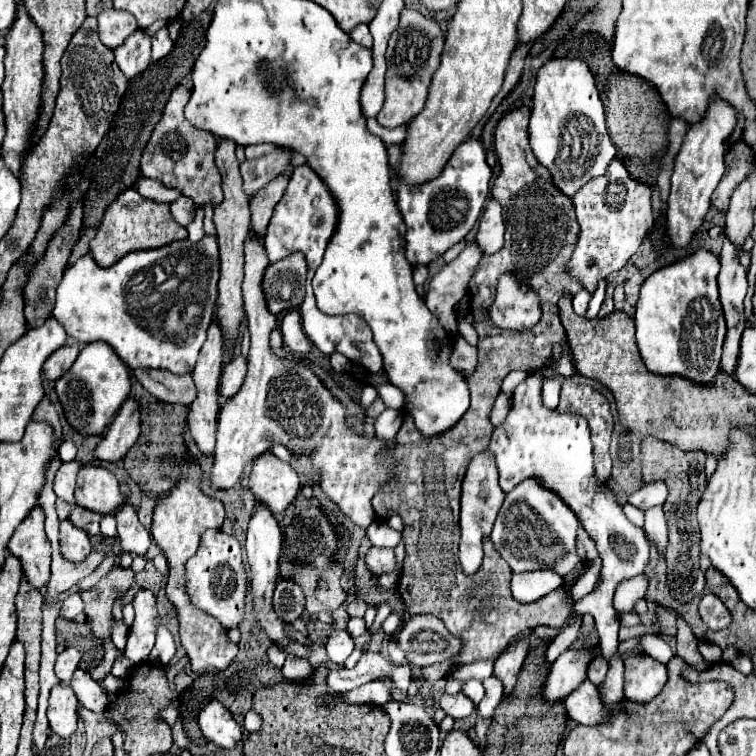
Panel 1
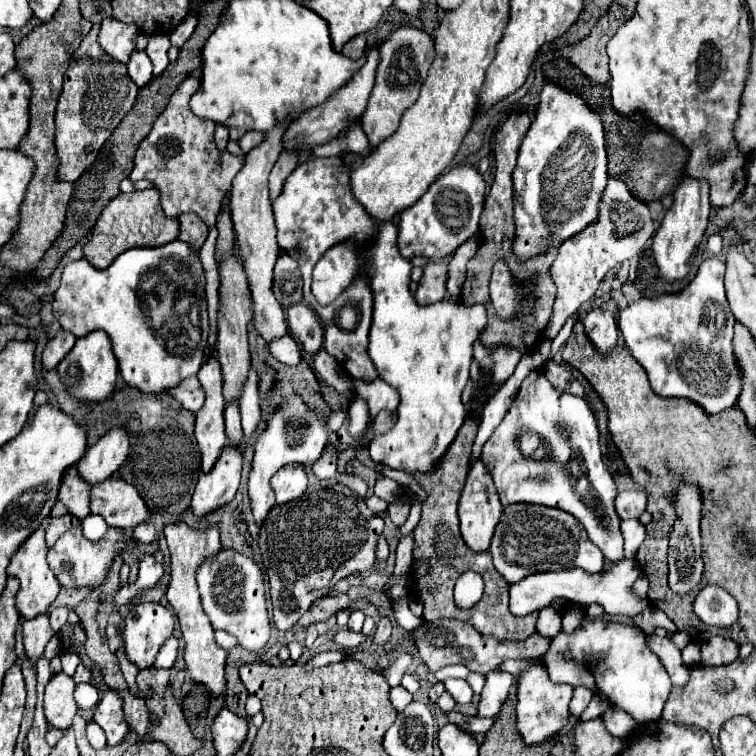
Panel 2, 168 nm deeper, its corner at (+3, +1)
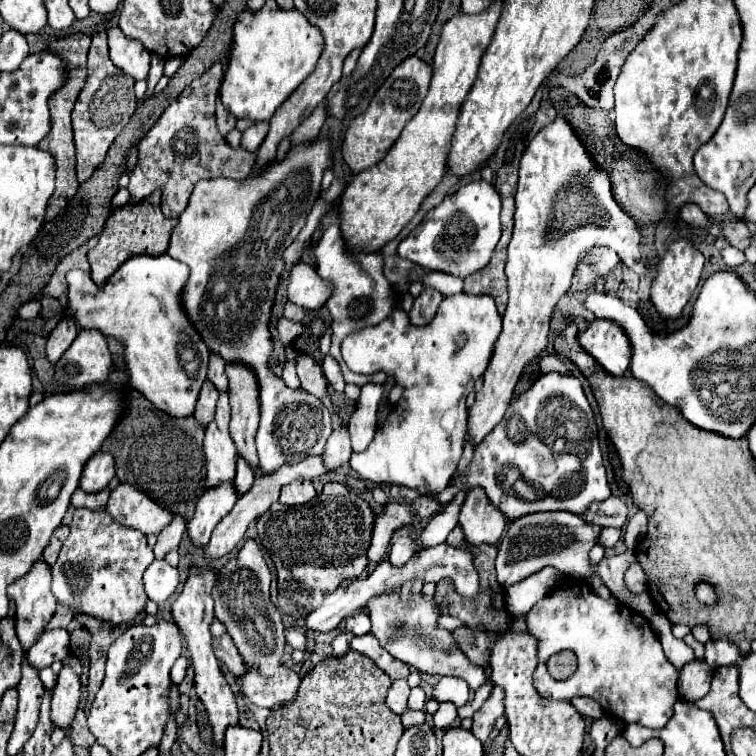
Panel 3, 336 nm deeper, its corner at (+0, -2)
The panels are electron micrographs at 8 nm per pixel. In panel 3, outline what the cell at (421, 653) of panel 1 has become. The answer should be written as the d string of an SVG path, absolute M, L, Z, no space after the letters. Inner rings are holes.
M458 627L452 631L452 637L458 645L458 649L468 657L468 661L476 667L488 667L492 647L490 647L490 637L482 629L468 629L468 627Z

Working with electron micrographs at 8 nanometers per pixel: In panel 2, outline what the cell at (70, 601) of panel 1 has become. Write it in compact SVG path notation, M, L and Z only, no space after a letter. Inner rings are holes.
M55 608L51 612L51 628L55 634L59 634L61 626L67 622L67 616L69 616L69 610L67 608Z

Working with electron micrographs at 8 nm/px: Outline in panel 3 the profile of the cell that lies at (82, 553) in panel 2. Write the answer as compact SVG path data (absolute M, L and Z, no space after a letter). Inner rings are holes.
M76 509L70 525L70 535L62 545L58 561L52 565L52 593L58 599L58 603L70 605L74 611L88 613L114 625L126 623L144 609L146 593L142 587L142 573L152 561L154 553L146 541L146 535L130 527L122 527L120 523L114 523L114 519L110 519L106 511Z

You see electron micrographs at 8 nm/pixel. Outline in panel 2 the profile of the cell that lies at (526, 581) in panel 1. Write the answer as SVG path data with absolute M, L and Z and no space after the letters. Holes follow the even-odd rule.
M619 560L617 564L609 566L607 570L599 572L599 574L587 574L583 572L581 568L567 568L567 570L559 570L559 572L539 572L539 574L531 574L527 578L523 578L521 582L517 584L511 584L511 612L515 616L525 616L525 614L531 614L531 612L539 612L547 606L553 604L555 598L561 598L561 600L569 600L569 602L577 602L577 604L593 604L593 602L599 602L601 606L605 606L605 612L607 614L621 614L621 616L637 616L641 614L647 606L649 606L649 600L647 598L641 598L641 596L635 596L631 592L631 586L633 582L637 580L637 576L641 574L641 568L635 560Z

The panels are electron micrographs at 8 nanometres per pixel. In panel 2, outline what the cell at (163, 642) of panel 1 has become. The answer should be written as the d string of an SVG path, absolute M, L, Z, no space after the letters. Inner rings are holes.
M171 636L165 642L165 646L161 646L157 660L155 660L155 668L173 668L175 658L177 658L177 638Z

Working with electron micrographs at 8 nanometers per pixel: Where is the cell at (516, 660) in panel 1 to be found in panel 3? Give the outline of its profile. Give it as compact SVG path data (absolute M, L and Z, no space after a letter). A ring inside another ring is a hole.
M492 687L492 693L486 699L486 703L472 717L472 721L474 721L472 733L484 743L488 739L490 731L494 729L494 721L502 715L504 715L504 691L502 691L502 687Z

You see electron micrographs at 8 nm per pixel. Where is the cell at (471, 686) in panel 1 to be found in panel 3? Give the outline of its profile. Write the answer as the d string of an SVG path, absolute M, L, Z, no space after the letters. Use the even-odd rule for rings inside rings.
M442 677L436 683L432 697L436 701L450 701L456 707L462 707L462 705L468 703L470 689L468 689L468 685L466 685L464 679L458 679L458 677Z

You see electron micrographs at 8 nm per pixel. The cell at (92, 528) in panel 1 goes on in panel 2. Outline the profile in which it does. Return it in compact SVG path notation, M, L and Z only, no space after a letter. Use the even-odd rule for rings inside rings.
M65 514L65 516L61 516L61 518L53 518L51 520L51 524L47 526L47 530L45 530L45 540L47 540L47 546L51 548L55 542L57 542L57 538L63 534L63 532L67 532L71 526L75 526L79 520L77 518L73 518L71 514Z

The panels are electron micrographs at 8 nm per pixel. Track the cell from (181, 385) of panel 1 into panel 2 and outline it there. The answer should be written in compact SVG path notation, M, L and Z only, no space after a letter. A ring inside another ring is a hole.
M191 376L191 378L185 378L179 386L175 386L171 392L169 392L185 410L189 412L199 412L203 408L203 402L205 402L205 392L203 392L203 386L199 384L197 376Z

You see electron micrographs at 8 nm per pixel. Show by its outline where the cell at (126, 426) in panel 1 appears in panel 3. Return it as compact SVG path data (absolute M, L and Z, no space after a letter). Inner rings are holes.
M96 453L88 459L88 463L84 465L82 477L80 477L80 489L86 493L98 493L102 489L108 487L108 483L112 481L112 477L116 475L116 467L114 467L114 457L110 453Z

